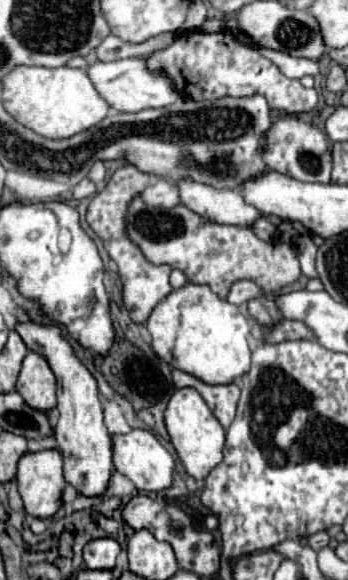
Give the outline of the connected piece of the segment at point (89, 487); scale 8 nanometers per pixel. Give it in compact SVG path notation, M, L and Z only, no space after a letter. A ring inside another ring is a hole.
M28 320L28 322L18 322L16 332L20 334L28 350L34 350L48 360L56 376L56 384L58 384L56 408L60 412L60 418L54 428L54 438L62 450L66 482L72 484L84 496L100 496L106 490L112 474L112 438L102 420L104 416L102 416L102 402L100 402L96 378L76 356L74 348L64 338L60 326L38 324Z

